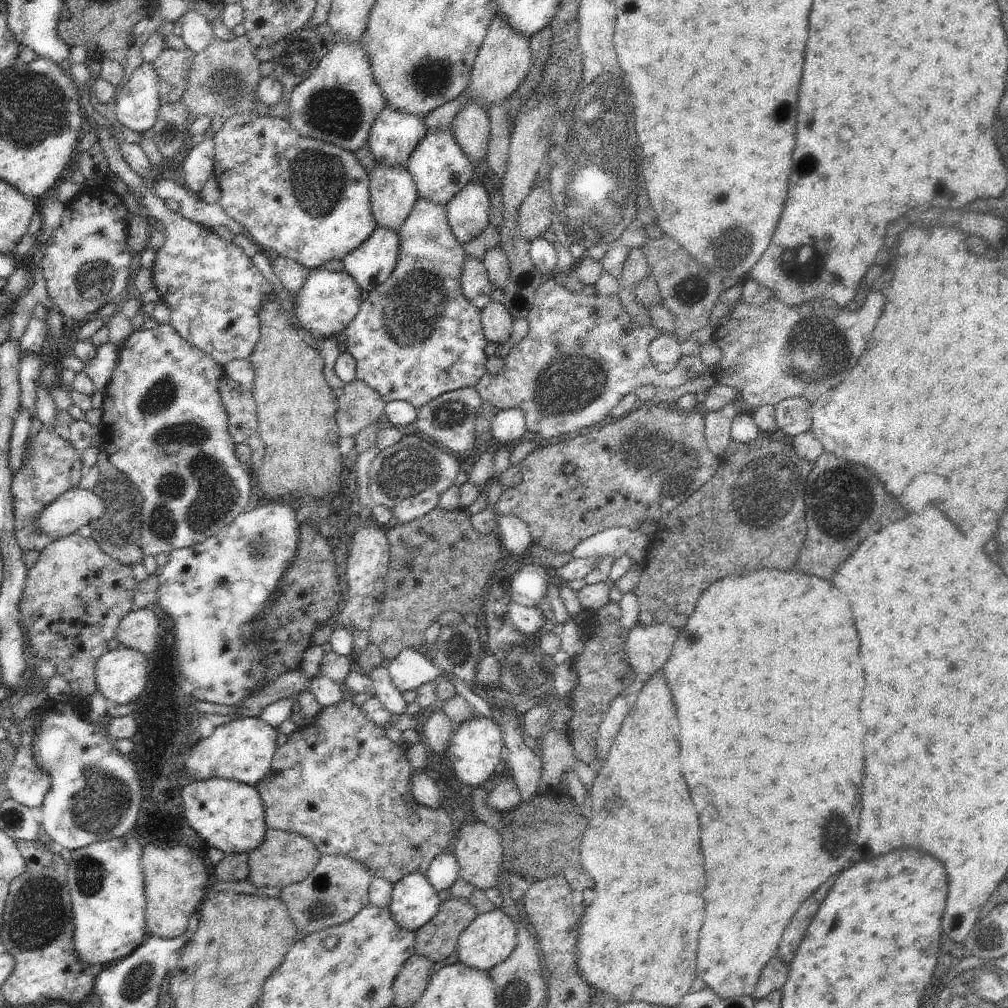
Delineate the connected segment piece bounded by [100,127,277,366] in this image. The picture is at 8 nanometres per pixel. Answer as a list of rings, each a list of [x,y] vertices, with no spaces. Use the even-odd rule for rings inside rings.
[[[108,127],[100,133],[101,139],[107,142],[104,155],[109,171],[122,178],[128,189],[137,195],[149,219],[164,230],[165,241],[155,251],[156,258],[152,270],[154,270],[155,287],[159,298],[168,305],[171,312],[168,324],[172,325],[174,330],[192,346],[214,358],[220,366],[234,359],[248,359],[261,335],[259,314],[269,300],[277,297],[273,285],[262,275],[262,271],[254,265],[252,259],[244,254],[243,248],[234,244],[233,240],[227,241],[203,224],[184,218],[180,212],[168,209],[163,199],[156,198],[154,187],[147,186],[144,179],[128,166],[119,144],[111,143],[114,139],[113,128]]]

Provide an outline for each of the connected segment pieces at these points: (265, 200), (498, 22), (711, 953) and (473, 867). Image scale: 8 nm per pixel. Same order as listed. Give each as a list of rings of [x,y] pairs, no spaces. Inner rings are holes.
[[[240,110],[231,114],[219,131],[215,133],[213,141],[215,142],[213,174],[221,190],[219,206],[227,212],[228,222],[235,229],[250,234],[258,244],[261,244],[262,249],[266,249],[273,254],[277,253],[280,256],[292,258],[292,260],[304,264],[309,269],[315,269],[318,266],[322,266],[322,264],[326,264],[326,262],[330,262],[330,260],[334,260],[334,258],[342,260],[353,250],[356,250],[365,240],[368,240],[374,230],[377,229],[377,222],[371,209],[369,174],[358,162],[352,151],[347,151],[320,139],[304,136],[292,126],[289,120],[280,117],[261,116],[256,111],[244,114]]]
[[[498,14],[493,18],[492,24],[478,49],[471,70],[471,81],[464,96],[468,102],[476,103],[486,112],[507,101],[518,90],[530,72],[530,38],[523,37],[507,25],[506,21]]]
[[[762,568],[752,573],[730,575],[702,593],[686,626],[679,630],[662,674],[674,694],[674,706],[680,718],[680,760],[684,780],[688,782],[692,802],[700,810],[700,844],[706,866],[706,890],[702,892],[702,898],[706,902],[706,912],[698,942],[697,976],[720,998],[752,997],[764,967],[776,955],[780,938],[796,910],[829,876],[842,871],[842,866],[850,862],[856,844],[862,808],[860,788],[864,780],[862,740],[866,730],[860,722],[858,708],[864,690],[864,670],[850,604],[829,580],[794,570]]]
[[[465,821],[459,829],[459,835],[454,840],[454,856],[457,858],[460,870],[459,877],[474,884],[475,888],[487,891],[498,886],[504,843],[498,828],[482,822]]]

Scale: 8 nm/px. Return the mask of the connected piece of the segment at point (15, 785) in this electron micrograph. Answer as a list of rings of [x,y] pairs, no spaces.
[[[32,712],[25,720],[17,722],[21,727],[21,743],[8,771],[6,788],[16,802],[39,811],[50,788],[51,778],[39,769],[32,754],[31,744],[37,715]]]

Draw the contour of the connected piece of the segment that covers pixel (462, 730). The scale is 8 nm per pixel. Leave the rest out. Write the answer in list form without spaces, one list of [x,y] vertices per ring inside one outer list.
[[[475,717],[454,729],[442,760],[452,770],[458,782],[472,787],[482,787],[492,778],[492,774],[497,772],[497,766],[502,762],[500,750],[506,745],[500,730],[498,722],[484,717]]]

